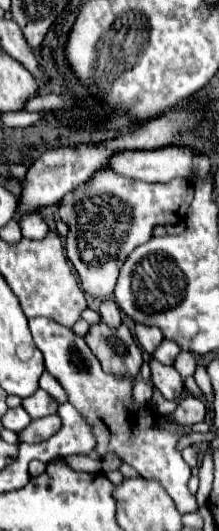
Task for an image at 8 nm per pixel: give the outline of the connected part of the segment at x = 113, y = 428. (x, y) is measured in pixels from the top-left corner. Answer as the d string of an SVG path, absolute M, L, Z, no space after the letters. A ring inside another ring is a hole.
M47 318L29 320L29 328L33 334L35 346L45 356L45 368L59 380L59 384L69 394L69 402L89 420L93 434L97 436L95 452L105 456L107 452L119 454L119 458L131 464L145 480L159 482L165 492L173 498L181 514L197 512L197 500L187 490L187 480L191 478L191 470L175 450L179 436L165 432L159 428L159 418L151 412L149 406L134 404L132 400L131 378L119 379L109 376L101 370L99 360L93 356L85 340L73 336L71 328L65 328Z

